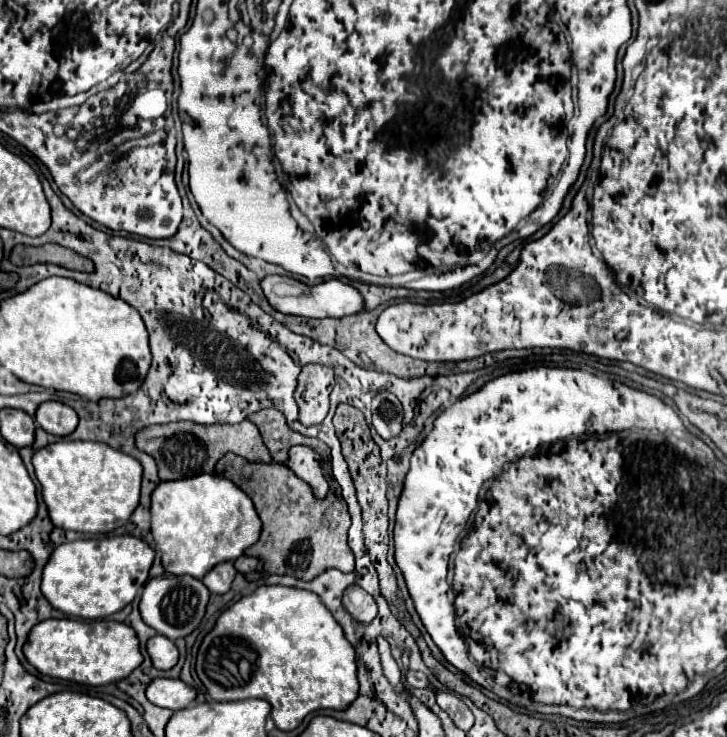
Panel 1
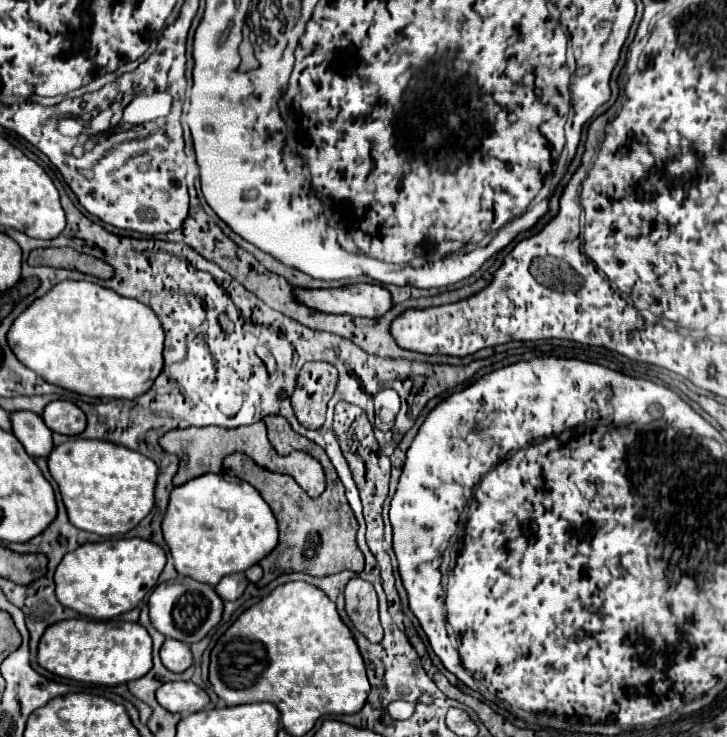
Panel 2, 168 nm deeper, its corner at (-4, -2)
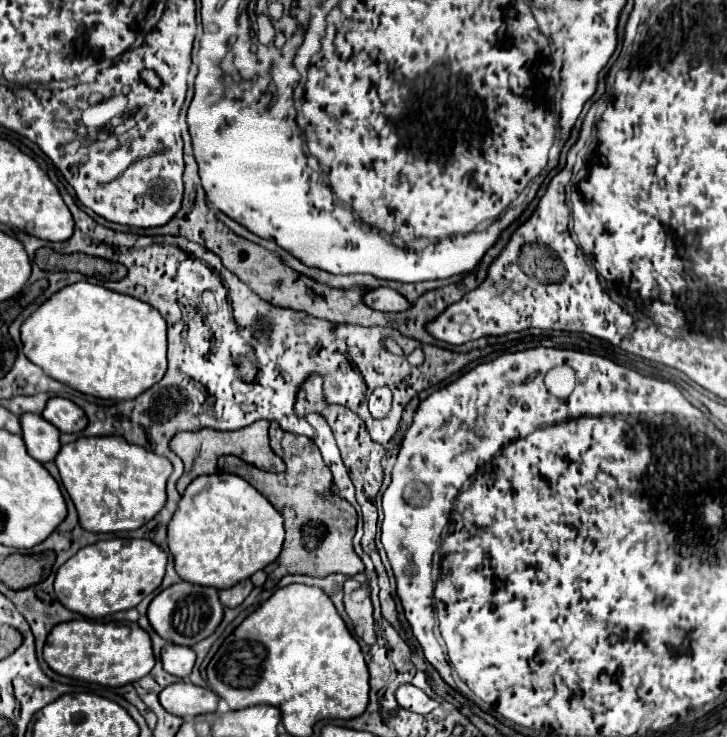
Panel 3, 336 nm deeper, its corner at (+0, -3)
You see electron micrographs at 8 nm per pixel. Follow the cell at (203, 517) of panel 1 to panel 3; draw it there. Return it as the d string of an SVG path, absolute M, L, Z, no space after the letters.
M225 472L195 478L185 490L179 508L167 528L169 550L175 558L175 572L181 576L181 580L201 586L215 586L217 590L231 588L237 582L251 578L255 572L275 562L283 546L283 536L283 518L265 500L265 496L259 494L247 480Z

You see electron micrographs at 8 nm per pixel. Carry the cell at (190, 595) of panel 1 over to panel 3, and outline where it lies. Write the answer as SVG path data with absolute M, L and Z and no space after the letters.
M179 582L159 592L147 610L147 618L153 630L171 644L193 646L215 632L223 620L223 606L219 602L219 590L211 586L199 586L191 582Z

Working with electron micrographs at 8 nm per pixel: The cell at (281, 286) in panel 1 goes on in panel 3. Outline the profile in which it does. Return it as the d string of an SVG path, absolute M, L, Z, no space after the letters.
M393 288L369 290L365 296L365 302L367 302L367 306L381 310L381 312L405 312L407 308L411 308L407 298L401 296L399 292L395 292Z

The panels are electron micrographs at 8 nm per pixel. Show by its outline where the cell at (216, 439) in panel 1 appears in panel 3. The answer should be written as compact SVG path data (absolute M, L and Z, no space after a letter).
M259 420L251 426L245 426L235 432L219 432L219 430L197 430L197 432L179 432L171 440L171 450L183 460L185 464L185 474L177 482L179 494L185 492L185 488L203 474L213 474L217 470L217 460L219 456L237 456L261 470L267 472L281 472L283 470L283 460L271 450L269 446L269 420Z

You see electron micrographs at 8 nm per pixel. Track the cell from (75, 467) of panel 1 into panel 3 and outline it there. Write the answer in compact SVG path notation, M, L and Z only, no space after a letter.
M123 436L79 438L61 446L55 464L79 512L79 522L89 532L137 530L167 502L165 486L173 464L151 450L129 444Z

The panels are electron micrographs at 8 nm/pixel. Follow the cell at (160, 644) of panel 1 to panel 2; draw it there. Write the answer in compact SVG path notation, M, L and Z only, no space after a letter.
M165 639L159 655L161 655L163 665L173 673L183 673L193 663L189 645L185 645L181 641L175 641L175 639Z

